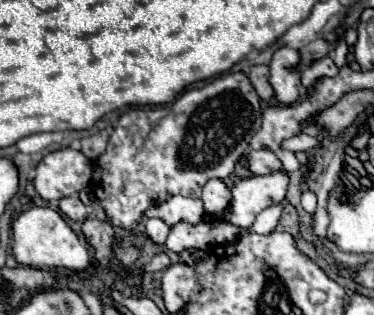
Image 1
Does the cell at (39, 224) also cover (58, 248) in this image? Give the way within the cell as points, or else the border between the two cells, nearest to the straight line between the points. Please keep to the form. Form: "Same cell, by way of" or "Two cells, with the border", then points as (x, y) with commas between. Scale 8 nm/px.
Same cell, by way of (45, 240)

